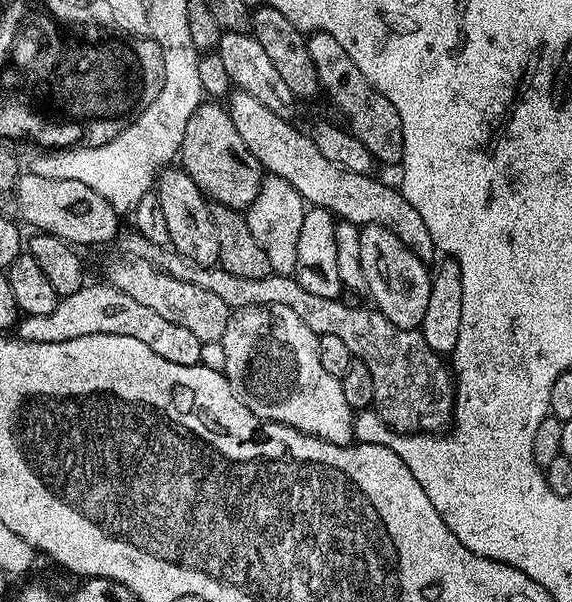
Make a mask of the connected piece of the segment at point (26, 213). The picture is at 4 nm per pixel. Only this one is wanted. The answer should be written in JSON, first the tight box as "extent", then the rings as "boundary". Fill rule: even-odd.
{"extent":[17,173,120,248],"boundary":[[[22,173],[17,176],[17,193],[19,213],[34,229],[54,239],[65,239],[67,243],[82,248],[90,247],[93,243],[110,243],[118,235],[120,212],[107,199],[100,197],[96,189],[88,189],[84,181]]]}

